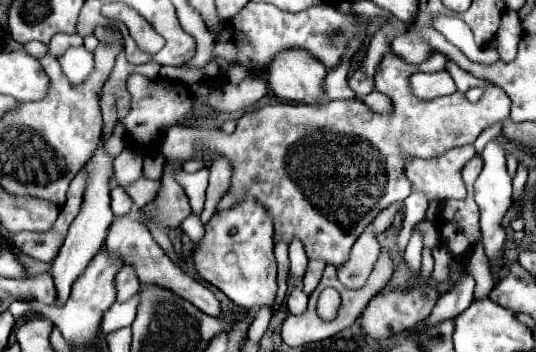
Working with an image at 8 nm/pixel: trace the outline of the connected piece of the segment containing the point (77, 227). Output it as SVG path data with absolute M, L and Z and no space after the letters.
M99 147L93 155L93 159L87 163L89 169L89 183L87 183L87 191L83 197L83 205L79 215L75 217L75 221L71 223L65 243L59 251L59 255L53 261L53 269L51 275L55 279L55 287L57 287L57 305L63 305L71 293L71 285L75 283L75 279L83 273L83 269L87 267L87 263L93 259L93 255L101 249L105 237L107 237L107 229L113 221L113 213L109 207L109 177L113 173L111 167L111 159L103 153L103 147Z

